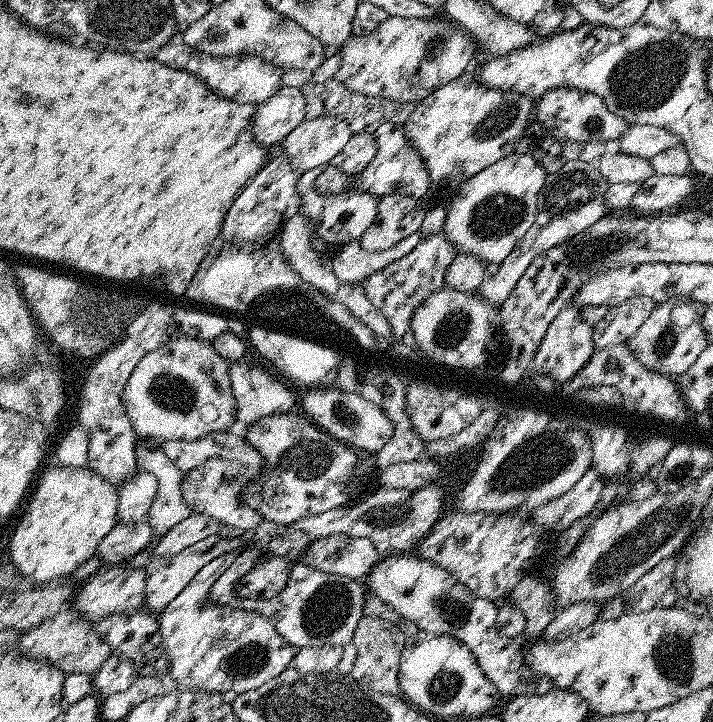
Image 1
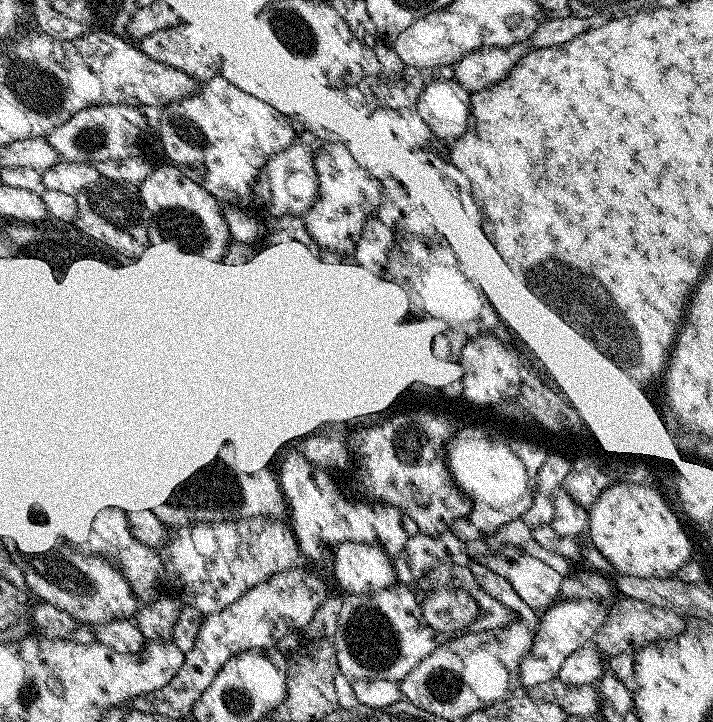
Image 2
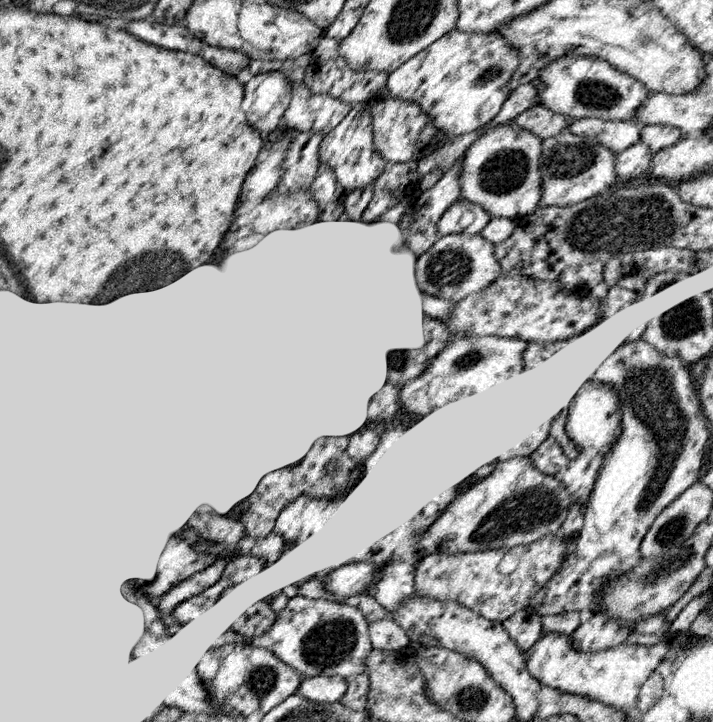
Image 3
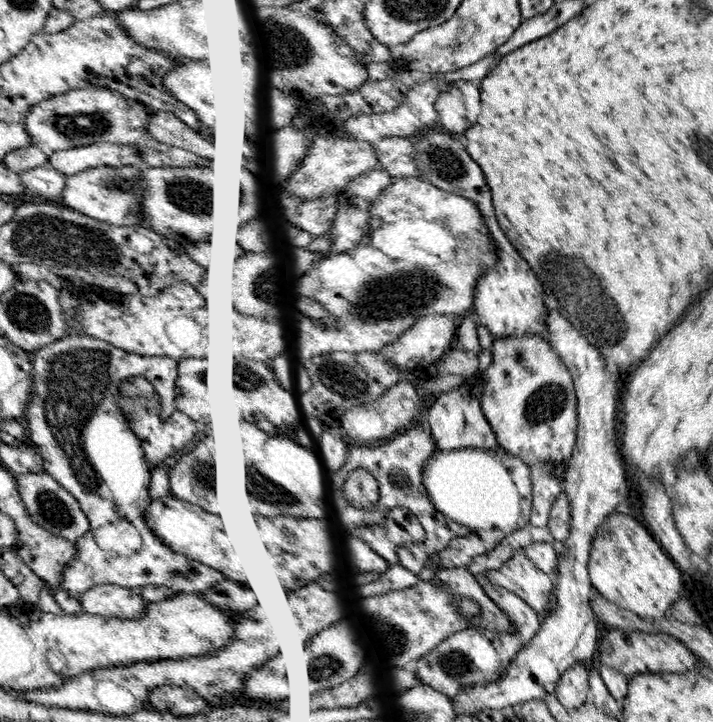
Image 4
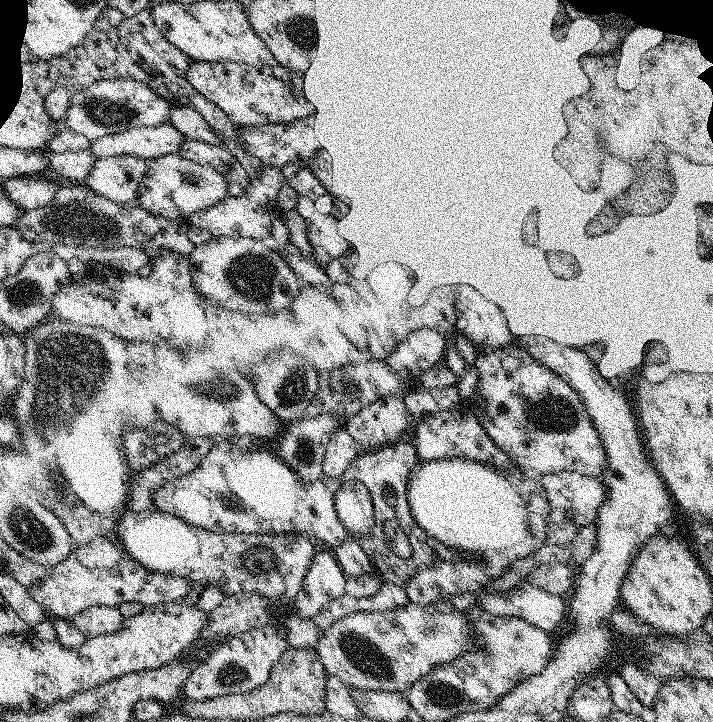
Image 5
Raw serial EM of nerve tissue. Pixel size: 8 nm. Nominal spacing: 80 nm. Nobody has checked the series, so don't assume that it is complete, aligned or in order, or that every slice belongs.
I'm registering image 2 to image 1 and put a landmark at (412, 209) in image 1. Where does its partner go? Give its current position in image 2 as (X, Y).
(272, 227)

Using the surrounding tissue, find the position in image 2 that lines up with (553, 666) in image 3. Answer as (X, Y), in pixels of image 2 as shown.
(154, 663)

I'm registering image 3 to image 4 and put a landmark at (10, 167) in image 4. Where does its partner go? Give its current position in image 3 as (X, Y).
(673, 142)

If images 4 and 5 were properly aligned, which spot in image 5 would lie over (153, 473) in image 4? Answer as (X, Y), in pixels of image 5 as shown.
(137, 491)

